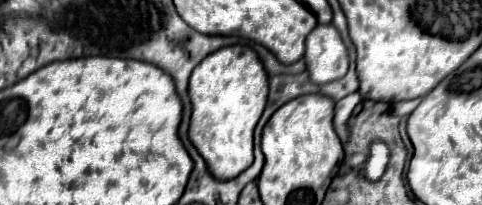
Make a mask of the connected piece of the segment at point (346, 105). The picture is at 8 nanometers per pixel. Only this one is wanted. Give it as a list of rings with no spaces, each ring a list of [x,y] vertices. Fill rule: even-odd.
[[[352,93],[352,95],[346,95],[344,99],[340,99],[336,103],[336,117],[334,117],[334,127],[336,127],[336,133],[338,137],[342,139],[342,143],[346,143],[346,125],[348,125],[348,119],[354,111],[354,107],[362,101],[360,93]]]

